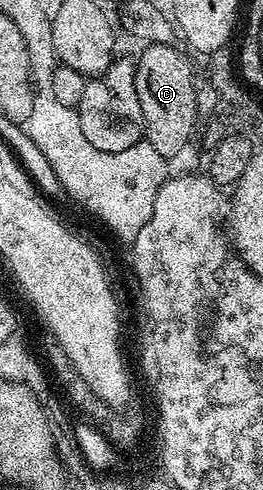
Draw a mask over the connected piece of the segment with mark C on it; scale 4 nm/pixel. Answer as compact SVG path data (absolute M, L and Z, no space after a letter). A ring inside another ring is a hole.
M148 43L143 48L140 58L134 61L138 103L142 103L144 120L143 140L148 141L158 155L172 159L175 153L183 151L198 120L194 103L194 72L175 44Z

